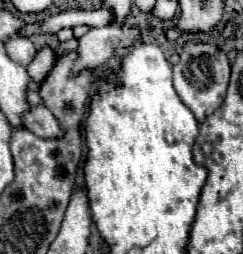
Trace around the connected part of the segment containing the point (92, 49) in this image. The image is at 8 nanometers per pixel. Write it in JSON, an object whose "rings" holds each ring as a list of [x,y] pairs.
{"rings":[[[106,25],[106,27],[92,27],[80,41],[78,41],[78,59],[74,61],[72,73],[78,75],[86,69],[100,69],[106,65],[118,49],[132,47],[134,43],[142,41],[148,33],[152,33],[154,25]]]}

